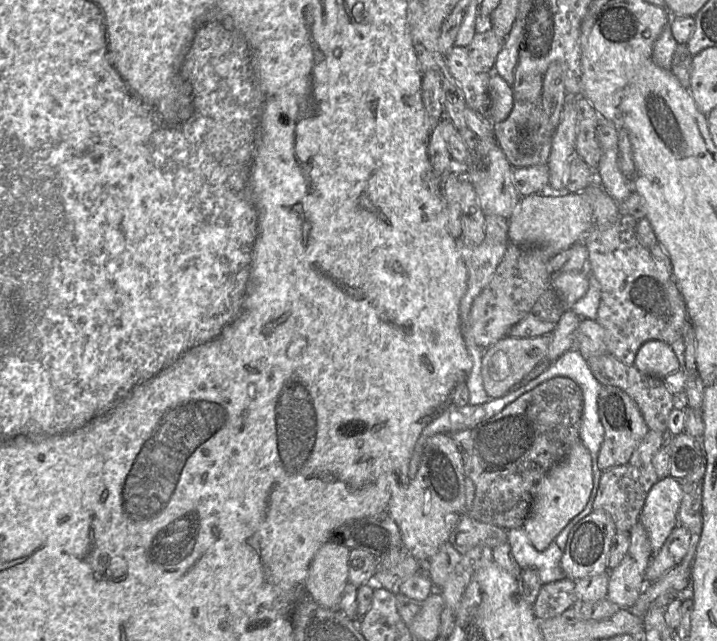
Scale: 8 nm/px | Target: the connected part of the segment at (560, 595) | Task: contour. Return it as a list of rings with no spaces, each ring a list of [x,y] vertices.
[[[565,577],[541,586],[533,612],[538,620],[545,620],[560,615],[577,601],[575,581]]]

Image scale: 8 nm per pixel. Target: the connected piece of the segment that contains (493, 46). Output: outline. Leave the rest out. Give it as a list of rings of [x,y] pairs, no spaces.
[[[493,28],[476,32],[470,44],[465,47],[472,70],[477,73],[491,73],[496,57],[503,47],[504,39]]]

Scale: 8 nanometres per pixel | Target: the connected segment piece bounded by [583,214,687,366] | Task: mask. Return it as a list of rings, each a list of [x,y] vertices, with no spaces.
[[[621,214],[617,222],[610,227],[594,226],[583,237],[588,252],[588,264],[592,275],[601,288],[600,303],[596,321],[604,333],[604,342],[608,353],[620,362],[631,366],[635,362],[639,348],[649,340],[660,340],[669,345],[682,338],[682,330],[687,321],[687,311],[682,296],[671,275],[663,266],[659,266],[648,249],[637,238],[638,220],[628,214]]]

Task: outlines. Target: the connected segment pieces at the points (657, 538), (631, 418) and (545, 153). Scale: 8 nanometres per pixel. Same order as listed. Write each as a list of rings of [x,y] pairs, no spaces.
[[[668,475],[659,479],[651,488],[640,515],[651,545],[652,553],[658,552],[678,525],[677,513],[682,499],[679,480]]]
[[[602,386],[598,395],[598,412],[605,435],[598,454],[601,471],[623,465],[629,461],[649,428],[635,401],[623,390],[614,386]]]
[[[514,100],[509,116],[501,122],[492,122],[494,137],[513,168],[547,164],[554,127],[544,115],[541,104]]]

